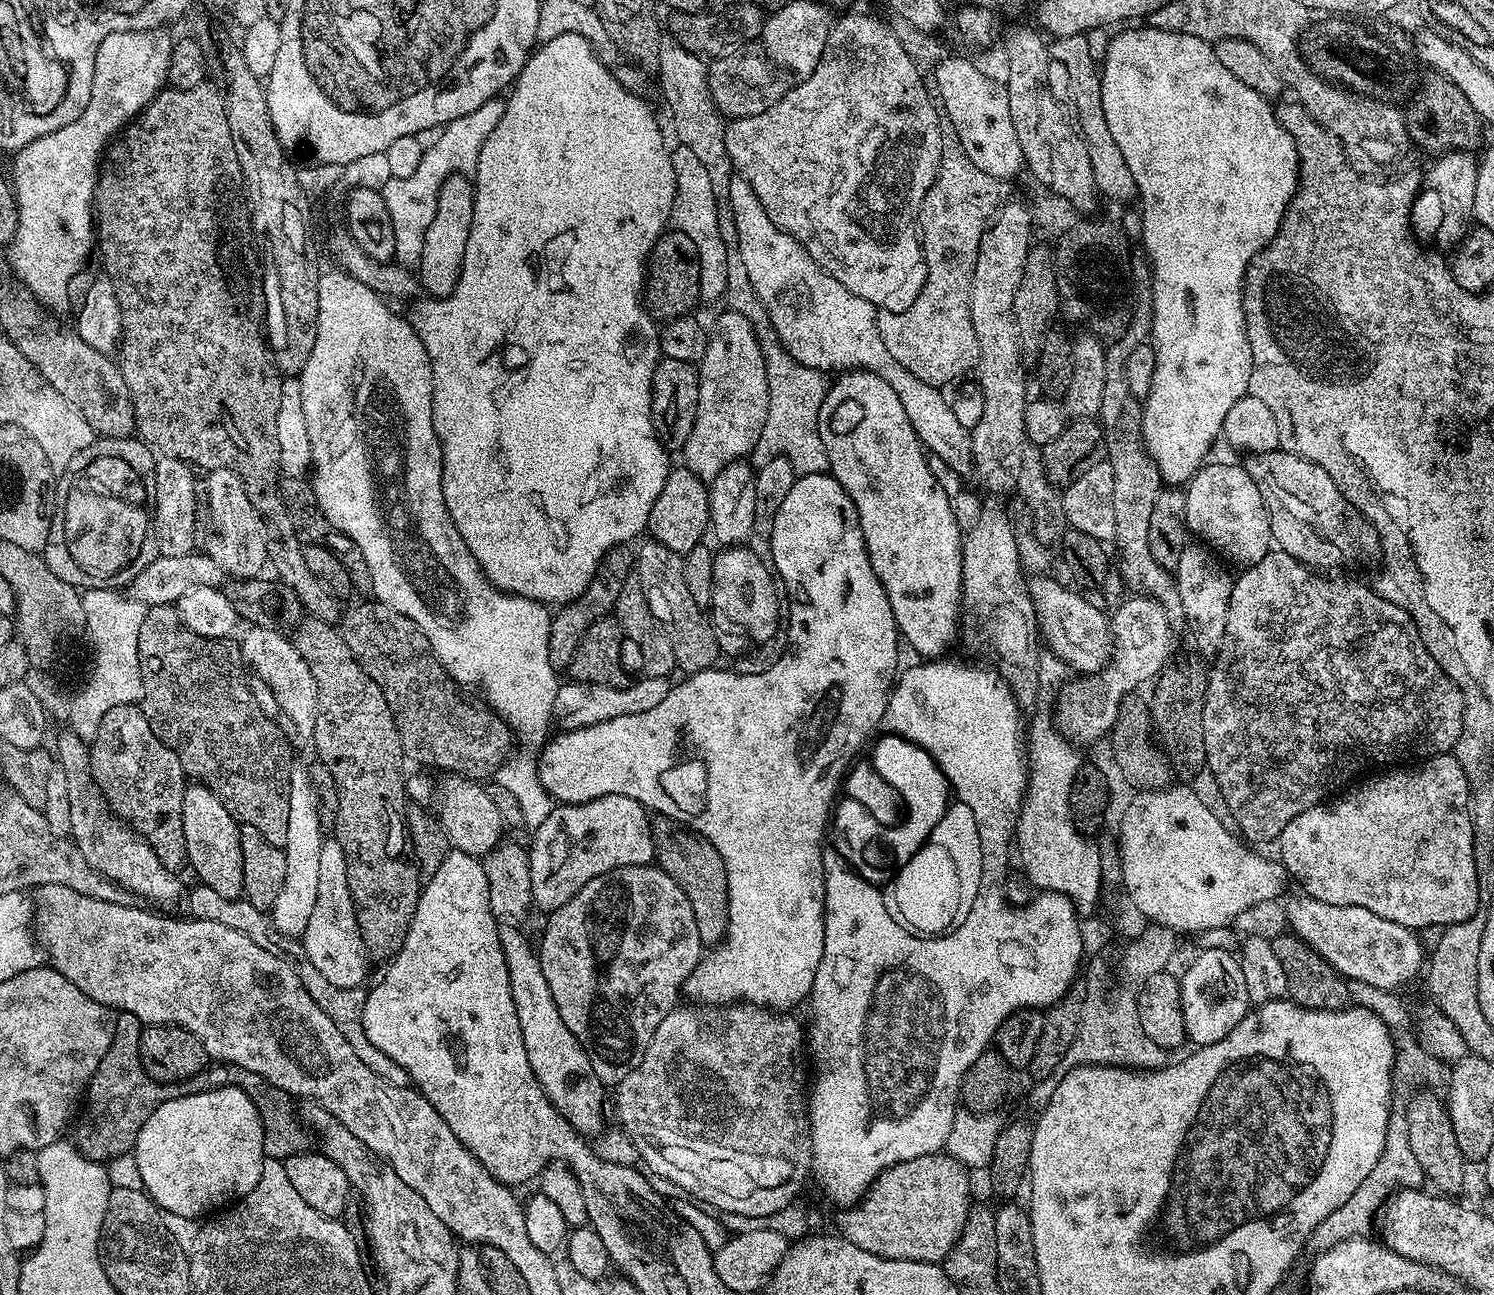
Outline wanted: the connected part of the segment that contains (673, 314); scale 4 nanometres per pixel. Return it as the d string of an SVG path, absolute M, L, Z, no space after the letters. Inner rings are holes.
M666 230L652 247L652 254L646 261L646 308L657 321L667 322L677 320L679 316L687 316L695 313L696 304L701 303L699 294L700 259L698 258L698 246L694 241L678 230Z

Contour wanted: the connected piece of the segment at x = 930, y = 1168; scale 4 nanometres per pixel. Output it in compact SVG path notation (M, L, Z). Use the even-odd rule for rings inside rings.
M947 1154L898 1162L872 1183L859 1203L841 1211L836 1220L839 1235L887 1260L940 1264L958 1242L973 1203L967 1175L964 1165Z

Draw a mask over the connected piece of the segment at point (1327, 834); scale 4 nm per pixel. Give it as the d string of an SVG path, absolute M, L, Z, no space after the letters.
M1451 754L1434 756L1417 764L1420 764L1417 768L1400 766L1395 770L1385 771L1388 772L1385 776L1376 776L1373 780L1366 781L1365 784L1357 783L1352 786L1357 786L1357 788L1349 787L1347 791L1340 794L1345 794L1345 796L1337 795L1321 806L1298 814L1298 818L1291 820L1286 826L1286 830L1282 830L1278 841L1278 847L1280 847L1278 860L1279 863L1283 864L1285 873L1291 879L1293 876L1304 887L1301 889L1316 900L1334 906L1362 906L1362 910L1370 910L1370 914L1378 914L1378 918L1386 918L1386 922L1398 922L1398 926L1406 926L1413 930L1421 930L1420 928L1440 930L1449 924L1457 924L1466 918L1470 918L1478 906L1478 874L1472 853L1474 838L1472 837L1472 809L1470 807L1470 787L1467 774L1463 772L1462 766Z

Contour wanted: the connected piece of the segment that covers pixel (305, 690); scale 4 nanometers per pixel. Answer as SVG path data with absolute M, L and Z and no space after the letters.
M249 627L249 632L245 634L244 640L239 641L240 653L245 665L268 687L268 692L272 695L272 700L276 703L276 708L288 719L288 724L304 738L311 737L314 730L314 718L318 714L318 685L314 682L314 674L310 674L310 666L302 654L292 644L291 639L279 628L259 628Z

